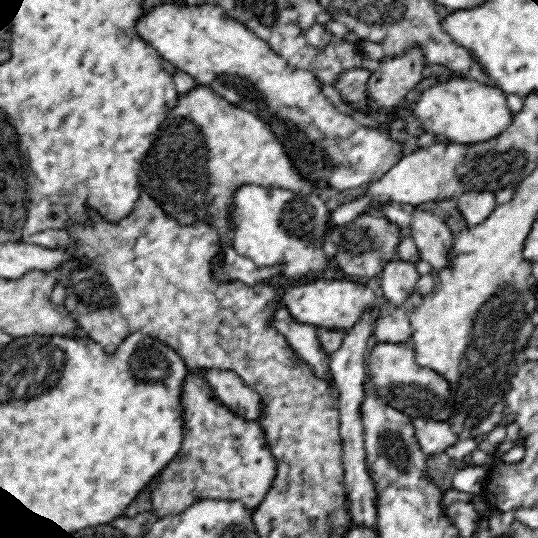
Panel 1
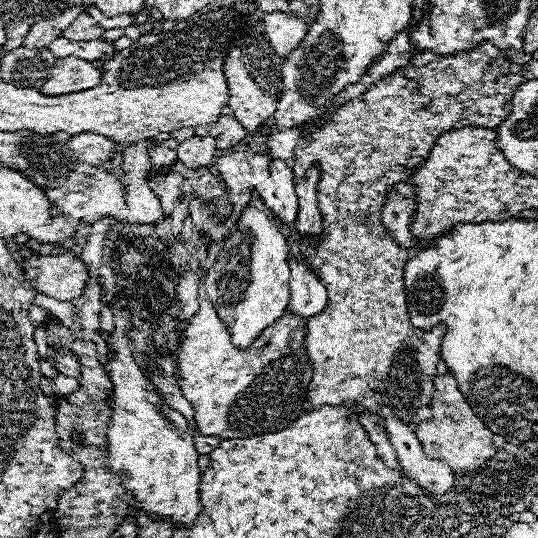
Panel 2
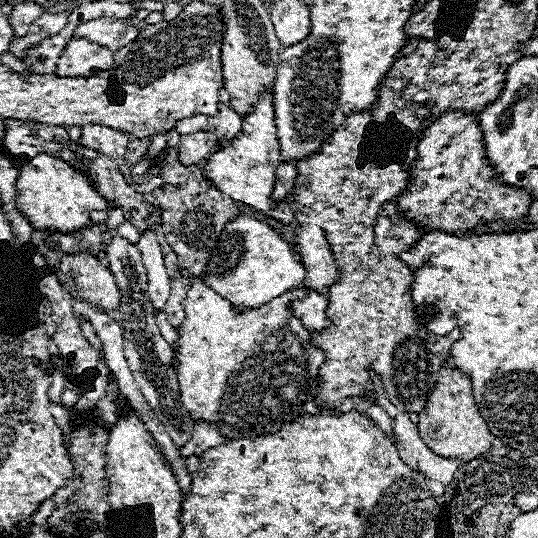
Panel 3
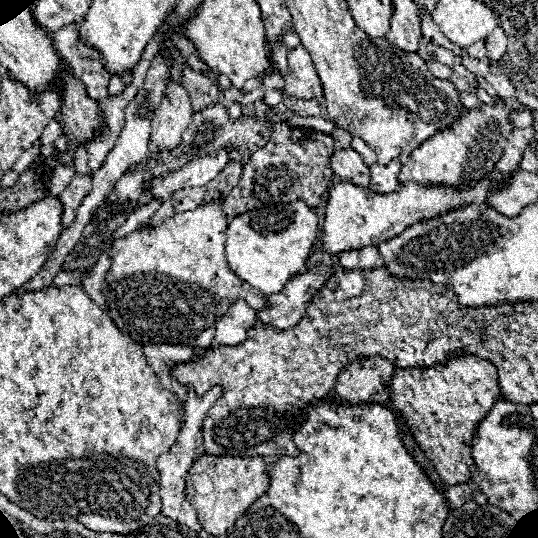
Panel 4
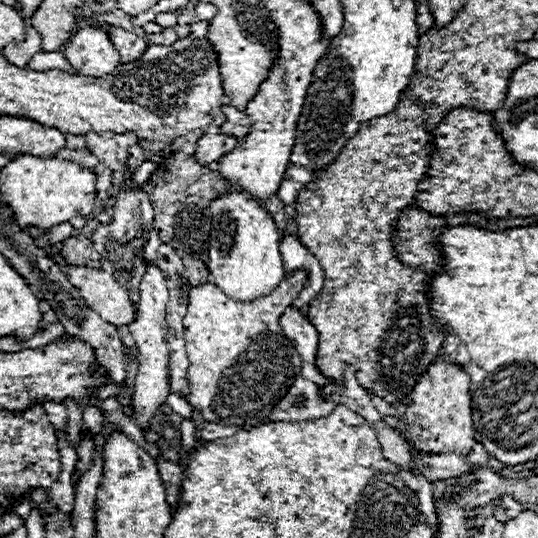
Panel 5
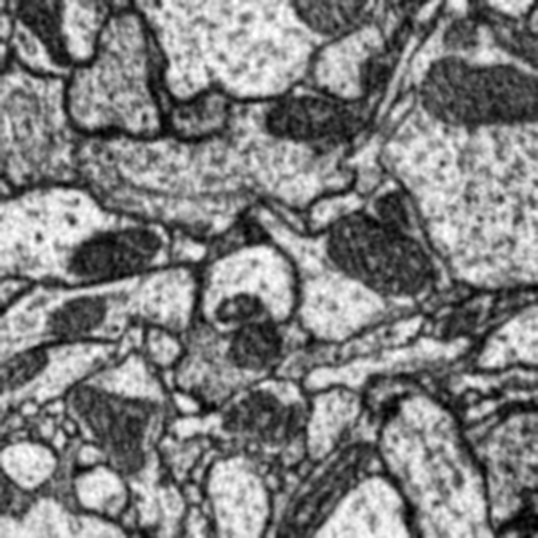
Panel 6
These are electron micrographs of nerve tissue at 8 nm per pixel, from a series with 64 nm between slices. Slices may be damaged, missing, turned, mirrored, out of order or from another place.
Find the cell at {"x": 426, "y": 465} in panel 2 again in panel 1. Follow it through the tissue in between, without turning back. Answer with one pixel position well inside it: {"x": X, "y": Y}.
{"x": 11, "y": 260}

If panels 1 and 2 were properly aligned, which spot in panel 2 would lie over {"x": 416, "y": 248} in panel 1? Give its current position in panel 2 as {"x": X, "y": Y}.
{"x": 158, "y": 160}

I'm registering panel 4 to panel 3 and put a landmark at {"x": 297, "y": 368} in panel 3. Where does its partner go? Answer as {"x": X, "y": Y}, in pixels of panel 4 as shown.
{"x": 182, "y": 329}

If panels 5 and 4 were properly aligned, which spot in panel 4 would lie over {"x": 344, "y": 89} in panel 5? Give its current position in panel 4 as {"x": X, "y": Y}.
{"x": 463, "y": 253}

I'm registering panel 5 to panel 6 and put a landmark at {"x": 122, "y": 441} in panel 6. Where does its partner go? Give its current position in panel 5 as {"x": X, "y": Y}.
{"x": 141, "y": 87}

